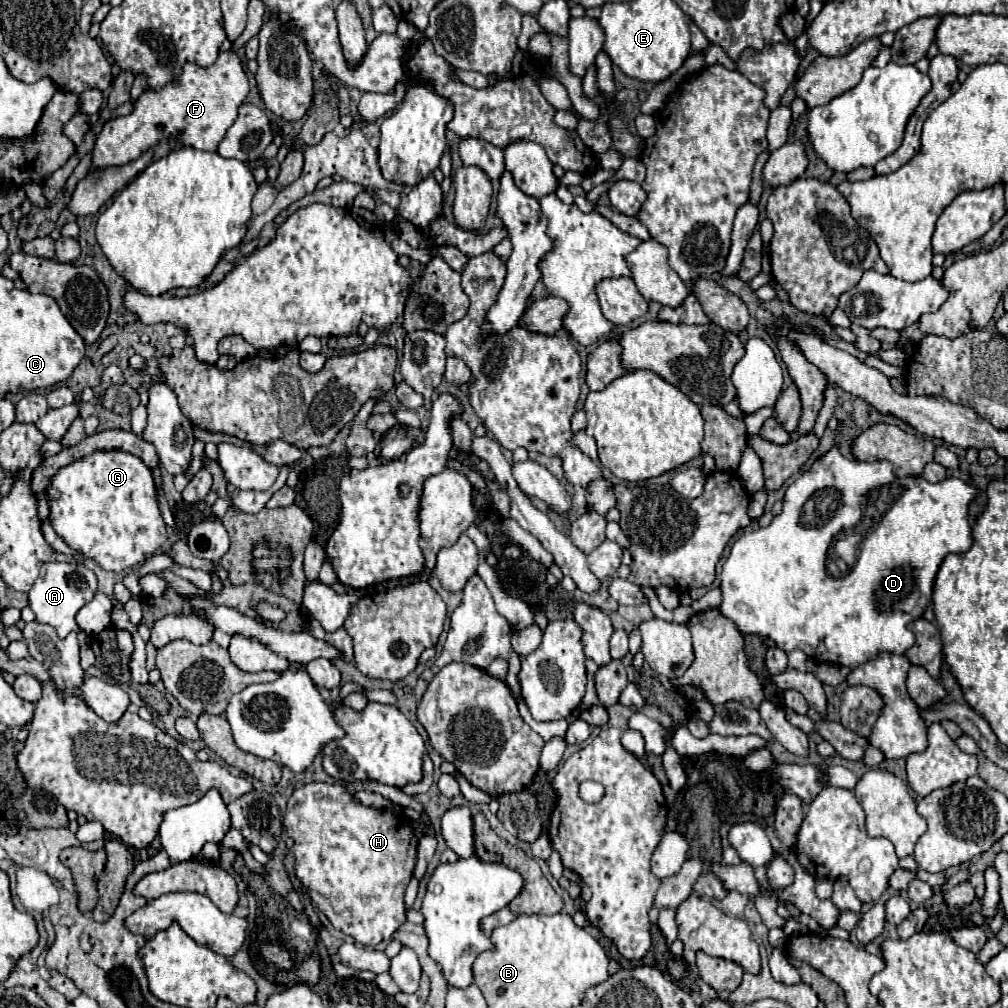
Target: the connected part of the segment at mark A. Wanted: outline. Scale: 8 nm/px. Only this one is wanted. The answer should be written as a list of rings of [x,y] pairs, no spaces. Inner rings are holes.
[[[50,562],[50,564],[42,564],[40,568],[40,576],[34,582],[32,590],[28,592],[30,598],[30,608],[36,614],[36,620],[42,624],[50,624],[56,628],[58,636],[64,638],[68,632],[76,630],[78,632],[78,640],[80,646],[86,644],[86,634],[80,632],[74,616],[76,612],[94,598],[96,594],[96,574],[92,570],[88,570],[82,564],[60,564],[60,562]]]

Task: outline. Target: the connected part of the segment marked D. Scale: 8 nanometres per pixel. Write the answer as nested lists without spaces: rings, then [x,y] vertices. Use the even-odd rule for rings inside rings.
[[[832,448],[786,488],[784,510],[770,526],[748,532],[734,542],[722,570],[720,612],[734,620],[742,634],[766,636],[784,652],[800,648],[814,662],[858,668],[880,652],[904,654],[914,644],[908,624],[920,618],[932,602],[932,584],[942,560],[972,546],[968,504],[976,494],[974,486],[958,478],[946,478],[936,484],[922,476],[898,478],[890,462],[856,462]],[[872,510],[878,518],[876,514],[870,518],[872,530],[858,544],[856,566],[842,578],[830,576],[826,572],[826,554],[832,540],[842,530],[856,528]]]

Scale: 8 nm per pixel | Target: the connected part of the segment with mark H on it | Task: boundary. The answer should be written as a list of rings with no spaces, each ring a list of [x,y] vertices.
[[[312,782],[294,790],[284,828],[294,840],[296,876],[332,926],[364,946],[392,938],[406,922],[404,892],[418,846],[406,816],[356,804],[342,784]]]

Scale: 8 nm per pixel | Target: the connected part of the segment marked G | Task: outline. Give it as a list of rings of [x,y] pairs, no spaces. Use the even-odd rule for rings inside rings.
[[[98,450],[94,454],[82,456],[72,464],[60,468],[46,490],[50,504],[50,524],[56,534],[78,554],[94,560],[104,570],[120,572],[130,566],[142,564],[148,556],[152,556],[168,538],[166,524],[158,510],[156,486],[152,480],[150,468],[134,454],[122,450]]]

